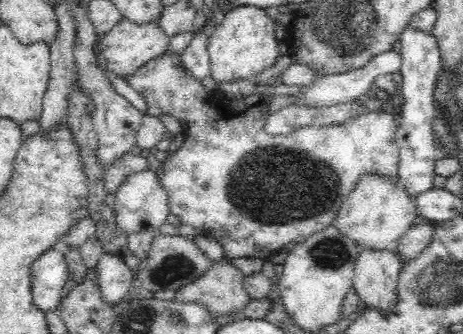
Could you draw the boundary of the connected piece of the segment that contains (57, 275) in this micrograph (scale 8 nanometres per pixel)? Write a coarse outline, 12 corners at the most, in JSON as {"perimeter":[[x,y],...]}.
{"perimeter":[[51,248],[31,265],[31,292],[57,310],[68,279],[65,255]]}

